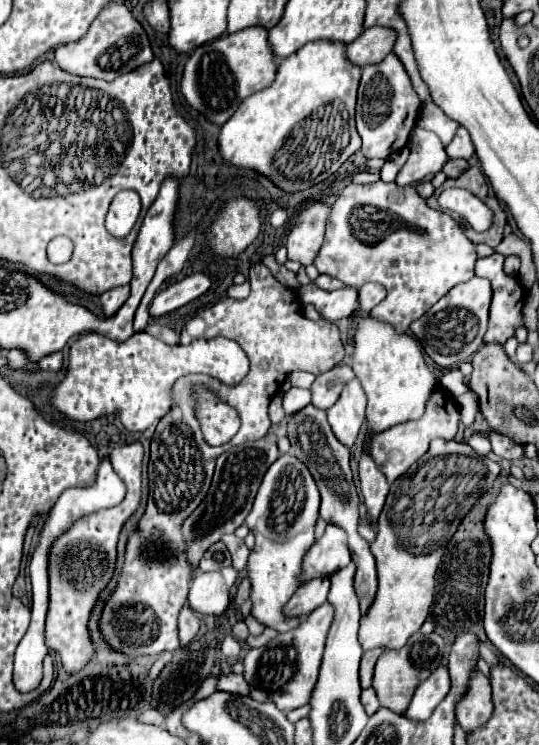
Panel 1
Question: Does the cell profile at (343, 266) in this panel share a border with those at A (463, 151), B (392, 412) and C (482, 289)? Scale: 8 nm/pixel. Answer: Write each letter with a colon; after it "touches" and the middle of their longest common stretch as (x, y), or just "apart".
A: apart
B: touches (388, 324)
C: touches (438, 301)

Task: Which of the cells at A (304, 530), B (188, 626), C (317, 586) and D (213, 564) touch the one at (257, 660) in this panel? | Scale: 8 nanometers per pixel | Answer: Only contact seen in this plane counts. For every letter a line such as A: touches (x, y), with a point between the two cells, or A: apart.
A: touches (291, 628)
B: apart
C: touches (313, 610)
D: apart

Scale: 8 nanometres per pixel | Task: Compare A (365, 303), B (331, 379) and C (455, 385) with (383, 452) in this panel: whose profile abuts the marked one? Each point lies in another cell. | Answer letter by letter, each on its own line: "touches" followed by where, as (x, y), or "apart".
A: apart
B: apart
C: touches (446, 391)

